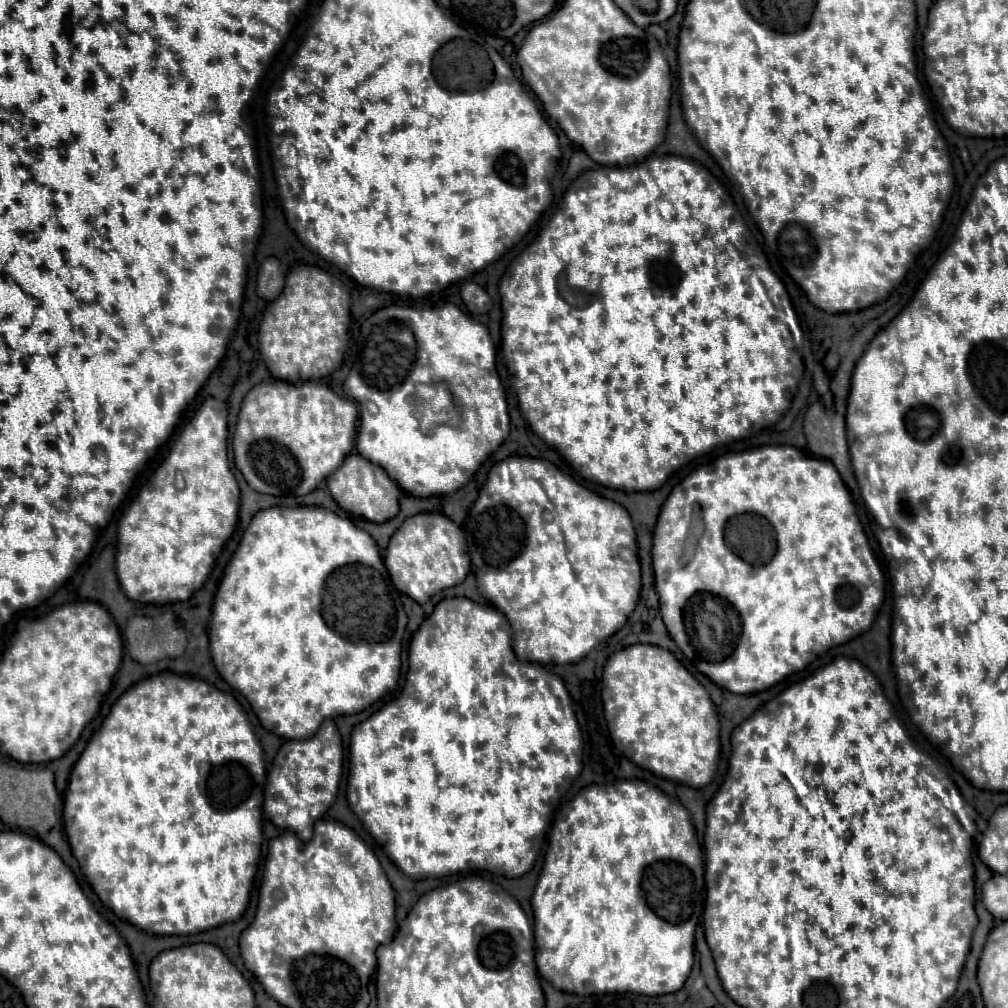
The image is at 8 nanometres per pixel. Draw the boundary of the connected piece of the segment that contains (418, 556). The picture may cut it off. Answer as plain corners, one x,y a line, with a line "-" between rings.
417,513
407,517
389,539
385,567
389,569
393,585
397,585
401,593
409,595
417,603
425,603
431,595
459,585
471,569
471,559
459,525
443,513

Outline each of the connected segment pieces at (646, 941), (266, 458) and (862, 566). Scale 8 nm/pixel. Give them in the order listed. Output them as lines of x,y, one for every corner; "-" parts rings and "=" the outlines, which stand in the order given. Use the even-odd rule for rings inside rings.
623,779
623,781
617,781
617,783
611,783
611,785
589,785
589,787
585,787
585,789
581,789
581,791
579,791
579,795
577,795
577,797
575,797
575,799
573,799
573,801
571,801
571,809
561,809
561,810
560,810
560,811
559,811
559,812
558,812
558,814
557,814
557,815
556,815
556,817
555,817
555,819
554,819
554,821
553,821
553,824
554,824
554,825
553,825
553,827
551,827
551,833
549,833
549,847
547,847
547,853
545,853
545,865
543,865
543,869
541,869
541,875
539,875
539,879
537,879
537,885
535,885
535,891
533,891
533,897
531,897
531,905
532,905
532,909
533,909
533,916
534,916
534,920
533,920
533,931
534,931
534,936
535,936
535,963
536,963
536,965
537,965
537,969
538,969
538,972
539,972
539,975
540,975
540,977
541,977
541,978
542,978
542,979
543,979
543,980
545,980
545,981
546,981
546,982
548,982
548,983
550,983
550,984
551,984
551,985
552,985
552,986
553,986
553,988
554,988
554,989
555,989
555,990
556,990
556,991
564,991
564,992
565,992
565,993
571,993
571,994
572,994
572,993
574,993
574,994
577,994
577,995
580,995
580,996
583,996
583,997
592,997
592,998
593,998
593,997
599,997
599,998
600,998
600,997
602,997
602,996
608,996
608,995
611,995
611,996
614,996
614,997
615,997
615,1000
614,1000
614,1002
613,1002
613,1004
615,1004
615,1003
616,1003
616,1000
617,1000
617,998
618,998
618,997
619,997
619,996
627,996
627,994
630,994
630,993
633,993
633,994
637,994
637,995
644,995
644,996
658,996
658,995
665,995
665,994
672,994
672,993
675,993
675,992
677,992
677,991
679,991
679,990
681,990
681,989
682,989
682,988
683,988
683,986
684,986
684,984
685,984
685,979
687,979
687,978
688,978
688,977
689,977
689,975
690,975
690,973
691,973
691,971
692,971
692,968
693,968
693,965
694,965
694,962
695,962
695,956
696,956
696,953
695,953
695,931
696,931
696,928
697,928
697,926
698,926
698,925
700,925
700,924
701,924
701,925
702,925
702,926
703,926
703,924
702,924
702,919
700,919
700,917
701,917
701,911
703,911
703,903
705,903
705,883
703,883
703,851
701,851
701,847
699,847
699,843
697,843
697,839
695,839
695,829
693,829
693,823
691,823
691,819
689,819
689,813
687,813
687,809
685,809
685,807
683,807
683,805
681,805
681,803
679,803
679,801
677,801
677,799
671,799
671,797
667,797
667,795
665,795
665,793
663,793
663,791
661,791
661,789
657,789
657,787
653,787
653,785
649,785
649,783
645,783
645,781
641,781
641,779
=
263,381
255,387
249,389
249,393
243,397
243,403
241,403
241,409
239,409
239,415
237,415
237,425
235,425
235,433
233,433
233,459
235,459
235,467
241,471
241,475
245,477
245,481
249,483
251,489
259,491
259,493
269,493
269,495
307,495
311,493
327,475
331,475
339,465
341,461
351,453
353,445
355,445
355,435
357,435
357,429
355,429
355,421
357,421
357,403
351,401
351,399
343,399
339,397
337,393
331,391
331,387
327,385
319,385
319,383
313,383
313,381
301,381
301,385
293,385
289,381
=
765,445
757,447
757,449
749,449
745,453
725,454
717,458
717,461
703,465
703,467
695,469
691,475
687,475
677,487
673,487
671,495
667,497
667,501
661,507
661,513
659,513
655,531
653,531
653,549
651,549
653,571
655,571
655,589
657,589
659,603
661,603
661,617
665,621
673,641
683,651
683,655
687,659
691,659
695,663
695,667
701,673
705,673
715,685
719,685
731,693
739,693
739,695
767,691
769,687
773,687
781,679
785,679
787,675
803,671
813,659
817,659
821,655
819,651
829,651
835,645
843,645
851,639
851,635
857,637
871,627
871,623
883,603
884,576
868,545
861,521
855,513
855,505
851,501
849,489
841,481
841,477
831,461
805,455
803,451
789,445
-
777,549
781,549
781,557
777,557
777,573
761,573
761,569
765,569
765,565
769,563
769,557
773,557
777,553

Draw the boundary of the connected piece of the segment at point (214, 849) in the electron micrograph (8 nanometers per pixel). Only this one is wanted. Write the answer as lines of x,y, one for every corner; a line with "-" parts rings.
163,671
153,677
147,677
135,683
129,691
125,691
117,703
111,707
111,713
103,721
100,729
91,737
83,753
79,755
69,785
65,791
65,807
63,807
63,823
65,833
71,845
71,851
85,875
85,881
95,887
93,891
119,919
129,921
131,925
149,931
153,935
191,935
199,933
223,923
237,921
247,903
249,891
253,886
253,877
257,871
257,861
261,855
261,803
263,803
263,787
265,787
265,763
263,749
257,743
251,725
243,707
229,693
219,691
203,679
183,677
173,671

